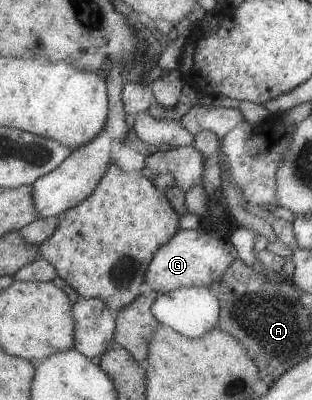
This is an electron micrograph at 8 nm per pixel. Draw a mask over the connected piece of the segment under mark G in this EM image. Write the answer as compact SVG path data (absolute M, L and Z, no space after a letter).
M202 228L178 229L167 243L159 246L152 255L144 273L144 288L150 288L159 295L180 287L206 287L218 281L227 266L237 258L237 252L227 237Z

